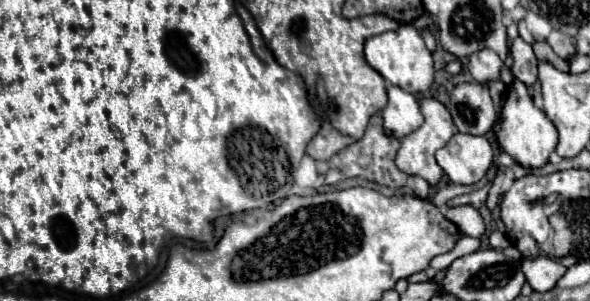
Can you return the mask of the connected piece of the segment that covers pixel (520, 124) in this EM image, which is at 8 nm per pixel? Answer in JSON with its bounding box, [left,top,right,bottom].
[492,80,558,168]

